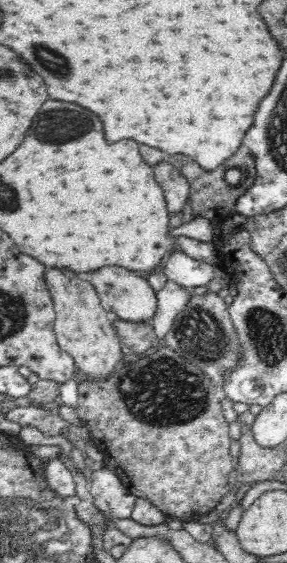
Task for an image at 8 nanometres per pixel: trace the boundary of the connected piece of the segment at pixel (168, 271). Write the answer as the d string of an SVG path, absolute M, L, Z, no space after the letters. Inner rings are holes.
M181 250L169 254L165 263L165 275L171 281L185 287L201 287L215 277L213 265L193 259Z

